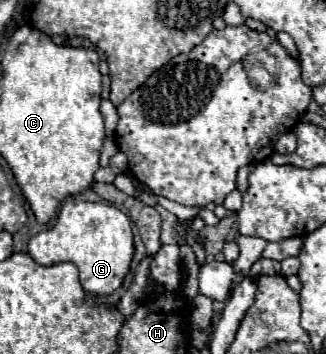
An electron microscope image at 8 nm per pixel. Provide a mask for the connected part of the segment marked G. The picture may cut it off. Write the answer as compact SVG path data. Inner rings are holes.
M66 200L56 224L30 238L28 254L42 266L66 260L74 262L80 270L82 288L94 296L108 296L122 284L132 262L134 242L130 218L112 204Z

